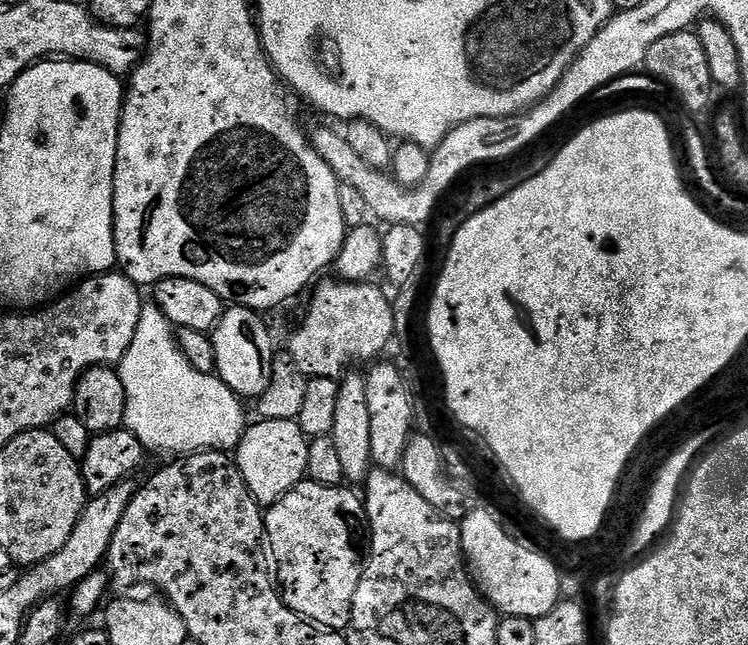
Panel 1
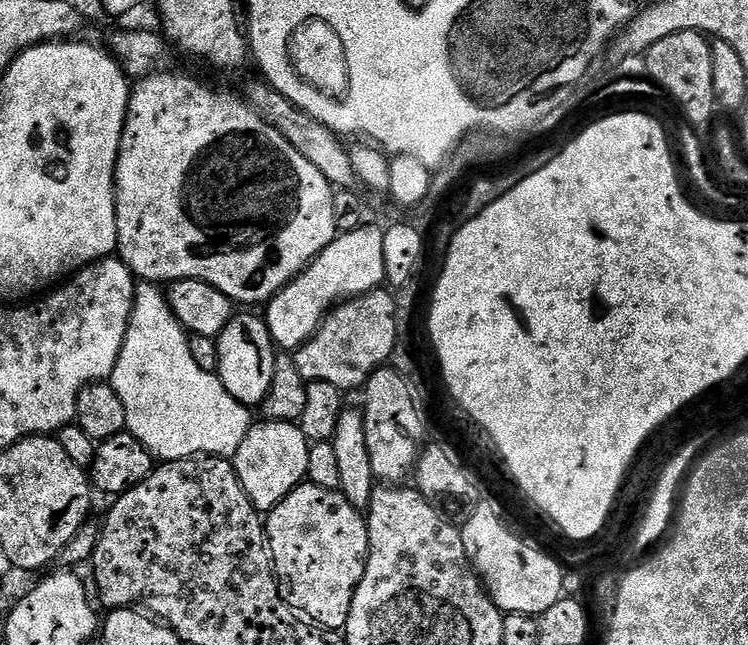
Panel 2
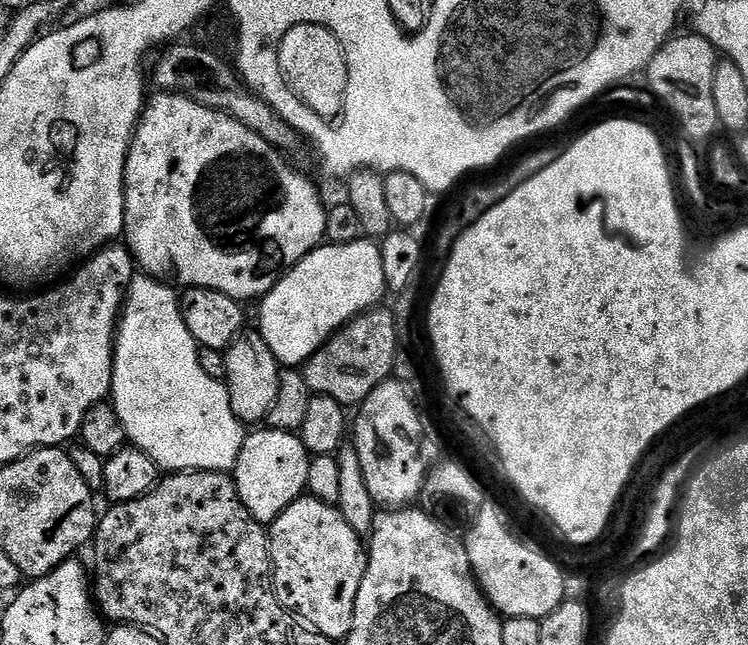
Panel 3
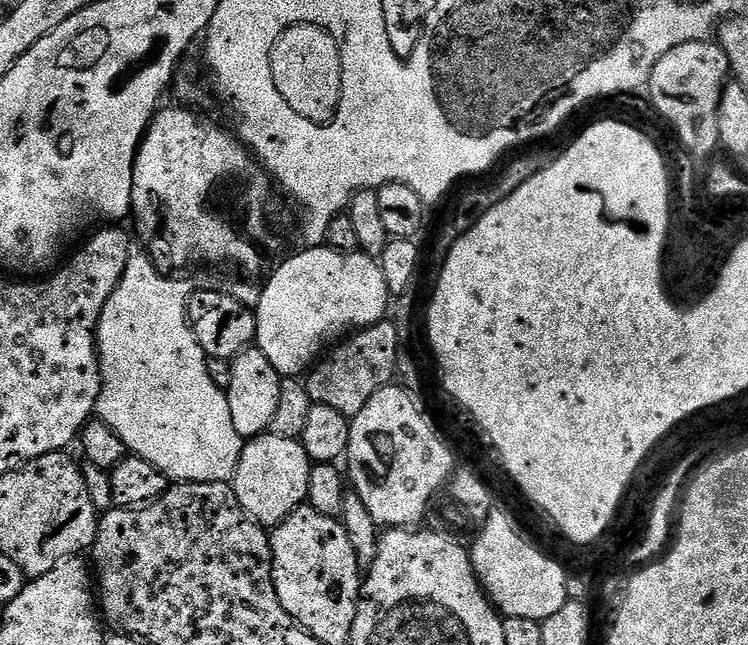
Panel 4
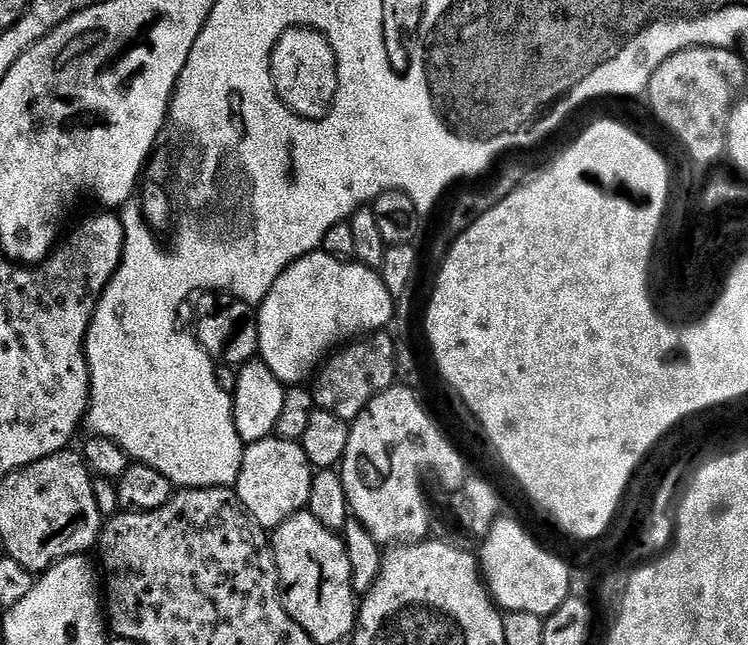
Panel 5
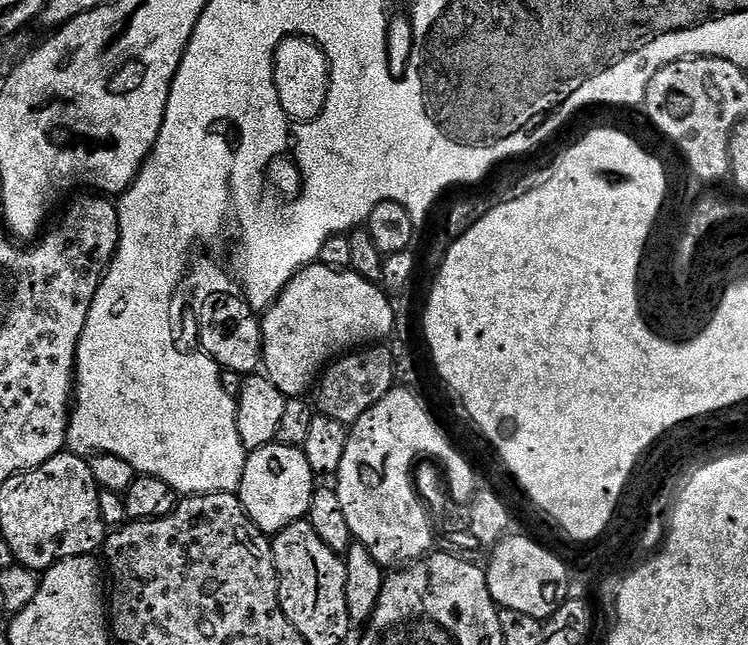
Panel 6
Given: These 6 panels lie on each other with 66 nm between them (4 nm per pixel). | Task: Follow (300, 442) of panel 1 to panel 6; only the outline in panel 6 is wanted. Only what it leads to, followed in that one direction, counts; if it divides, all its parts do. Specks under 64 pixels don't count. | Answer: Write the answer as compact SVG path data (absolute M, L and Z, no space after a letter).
M273 442L247 453L238 495L246 514L265 534L275 534L305 519L318 487L318 477L310 470L303 448Z

